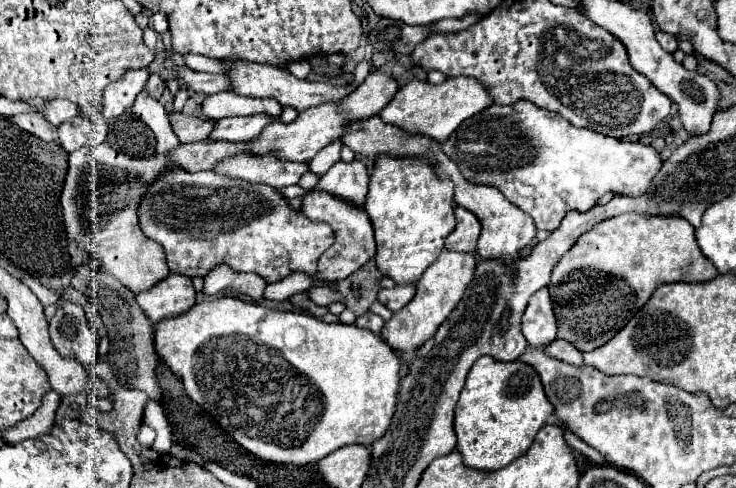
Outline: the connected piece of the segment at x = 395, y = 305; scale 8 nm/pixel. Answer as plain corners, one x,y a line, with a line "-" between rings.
404,284
404,286
394,286
394,288
382,288
378,294
378,300
388,306
392,312
398,312
404,308
412,298
414,298
416,286
414,284

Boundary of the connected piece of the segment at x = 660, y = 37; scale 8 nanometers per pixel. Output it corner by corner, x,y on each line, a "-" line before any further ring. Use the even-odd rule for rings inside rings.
656,32
656,40
662,44
662,48
666,50
666,52
674,52
676,50
676,46
678,46
678,42
676,42
676,36
672,36
672,34
664,34
664,32

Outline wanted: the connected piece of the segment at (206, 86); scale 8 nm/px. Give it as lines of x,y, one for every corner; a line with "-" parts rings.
188,67
178,71
178,80
189,90
204,94
218,94
230,90
230,78
224,74
196,72

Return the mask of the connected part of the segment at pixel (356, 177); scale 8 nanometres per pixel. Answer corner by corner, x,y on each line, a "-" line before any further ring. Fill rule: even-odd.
338,160
312,190
330,192
342,200
348,200
348,204
356,208
364,208
366,192
368,192
368,170
366,164
360,160
352,160
350,164

